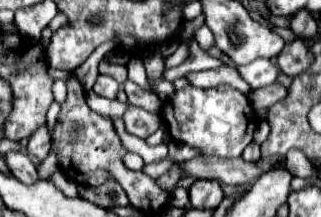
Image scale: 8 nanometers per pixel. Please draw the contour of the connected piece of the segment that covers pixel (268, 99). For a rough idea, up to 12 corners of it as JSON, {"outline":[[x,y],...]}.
{"outline":[[275,82],[253,90],[253,108],[269,108],[287,98],[289,88]]}

